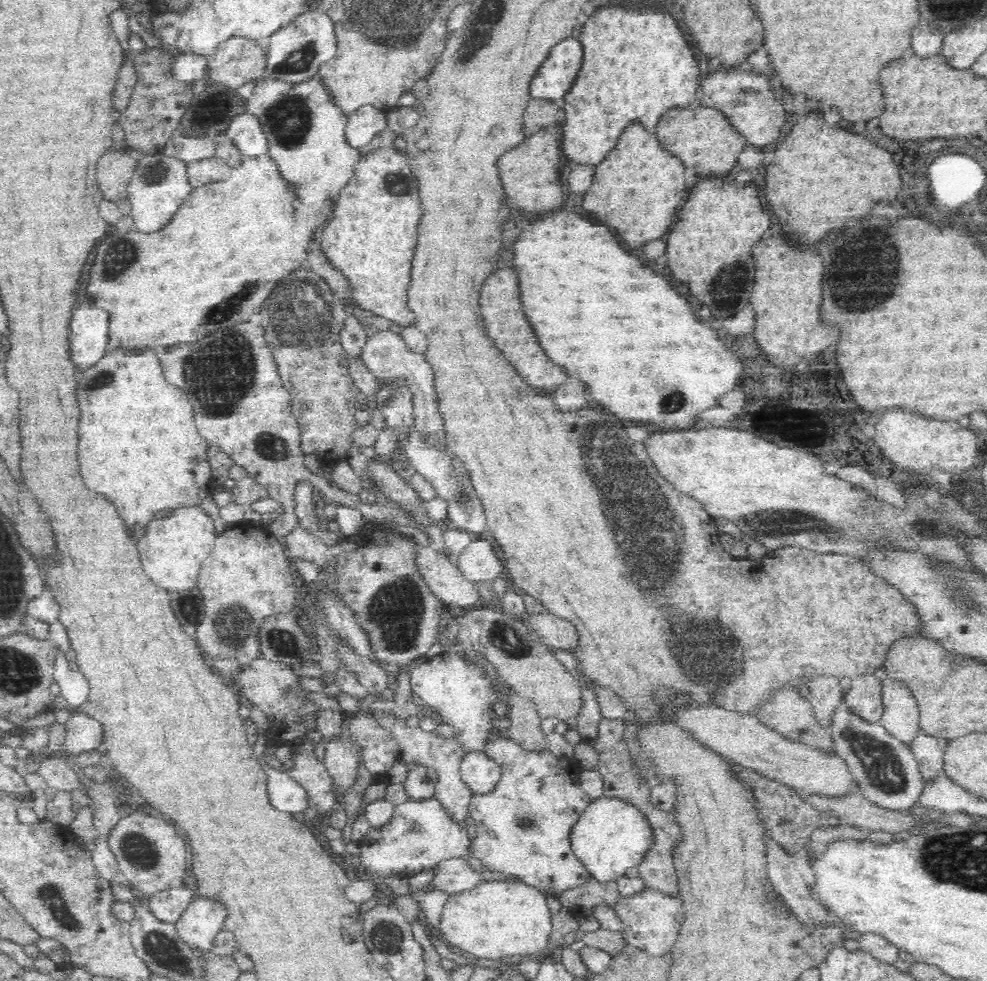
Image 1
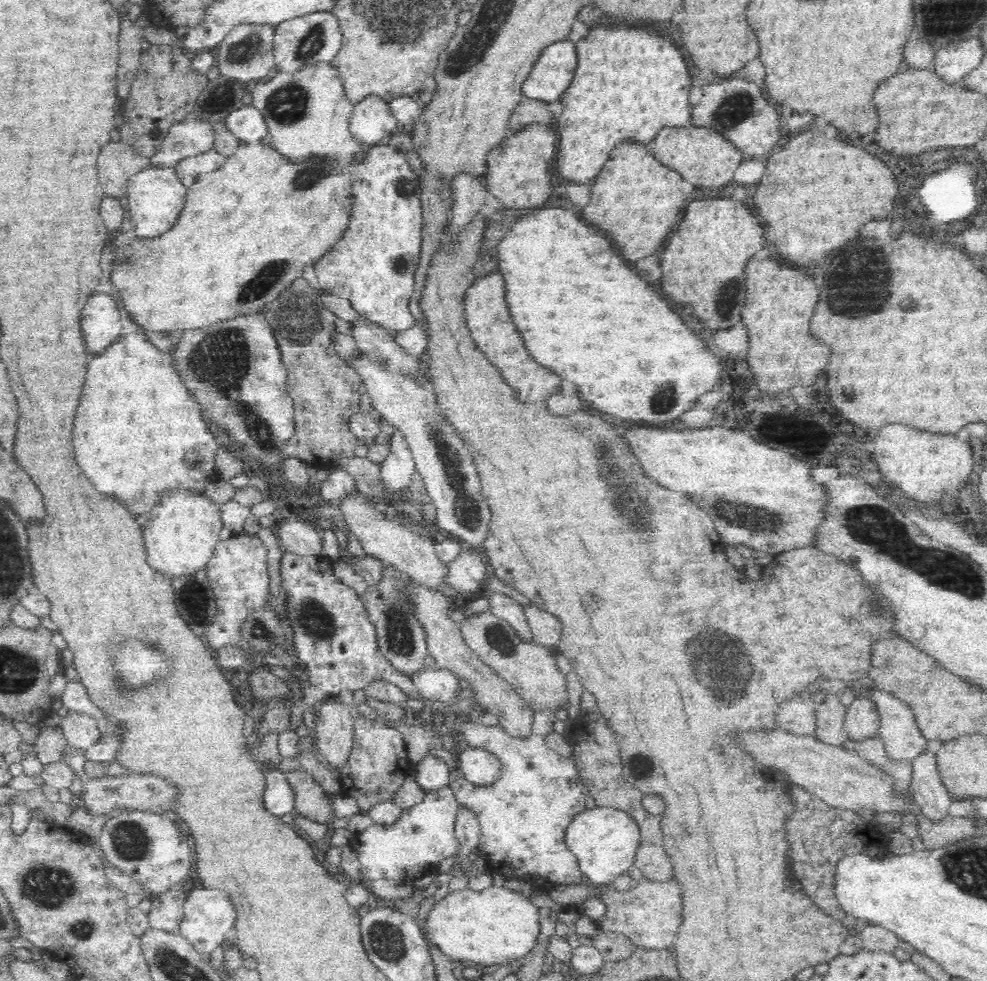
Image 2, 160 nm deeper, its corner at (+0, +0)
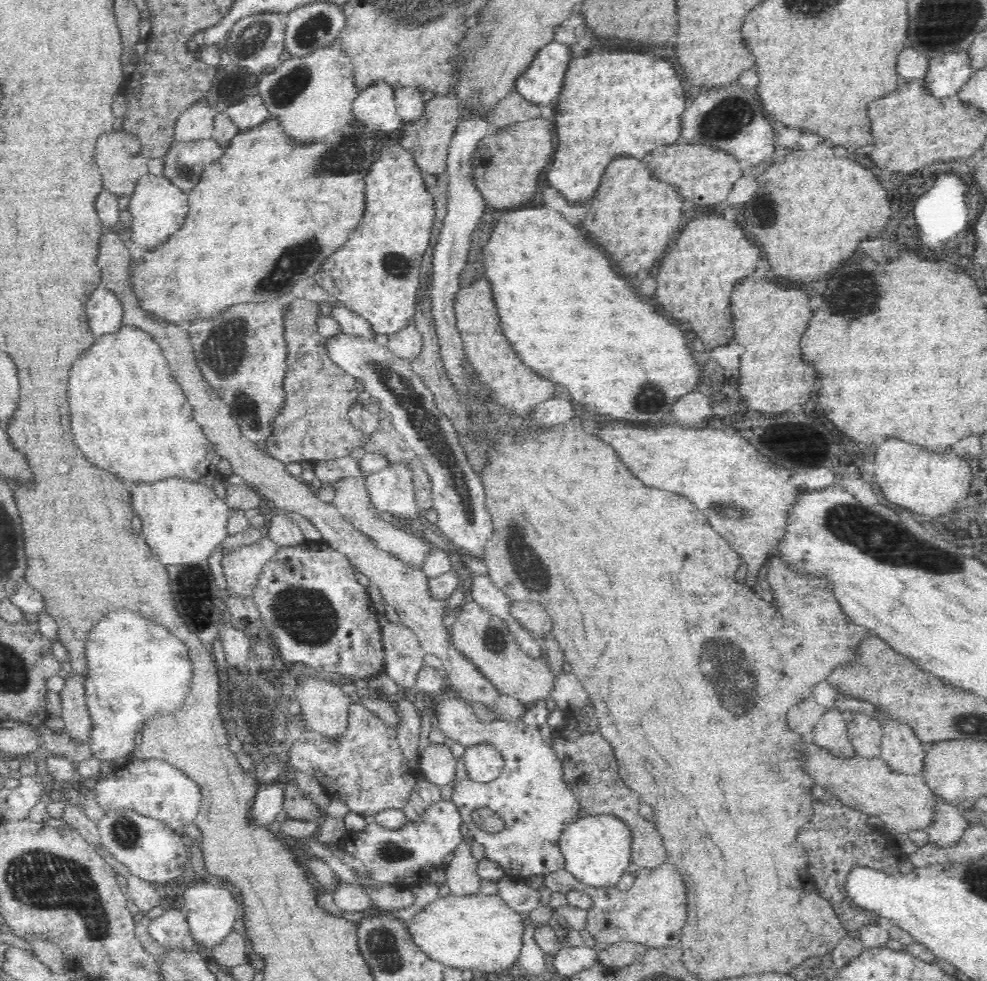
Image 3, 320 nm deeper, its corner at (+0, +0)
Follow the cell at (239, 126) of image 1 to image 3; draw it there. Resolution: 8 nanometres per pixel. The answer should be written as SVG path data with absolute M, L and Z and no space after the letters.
M259 95L246 96L240 102L230 105L225 112L242 132L256 128L270 118L268 109L261 102Z

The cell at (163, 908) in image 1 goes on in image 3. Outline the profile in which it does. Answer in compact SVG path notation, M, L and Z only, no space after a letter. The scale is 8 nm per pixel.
M165 905L166 912L158 918L151 920L149 931L153 938L166 948L184 948L196 950L196 943L190 935L188 927L188 914L183 905Z

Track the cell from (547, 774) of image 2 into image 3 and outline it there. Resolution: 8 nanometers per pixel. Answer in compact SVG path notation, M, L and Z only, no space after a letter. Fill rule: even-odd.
M451 693L448 699L435 704L434 712L437 714L440 731L444 732L446 738L450 738L464 747L477 744L491 744L503 755L503 772L495 781L479 783L476 781L461 781L453 786L451 799L458 805L464 826L469 828L474 840L485 846L485 856L488 860L498 863L504 874L515 879L528 881L530 876L545 876L558 872L566 867L564 853L560 850L560 838L564 829L575 820L578 820L580 812L580 801L576 793L570 791L570 787L564 780L564 765L551 745L544 741L540 729L535 725L526 725L523 720L518 722L506 722L496 719L492 723L483 723L476 718L472 705ZM480 808L486 808L494 812L502 822L503 831L486 832L482 830L472 814Z

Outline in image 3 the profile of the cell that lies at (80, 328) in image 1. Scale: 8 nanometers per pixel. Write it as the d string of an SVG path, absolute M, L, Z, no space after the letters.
M98 286L86 306L87 323L95 337L114 334L122 328L123 306L119 298L104 286Z

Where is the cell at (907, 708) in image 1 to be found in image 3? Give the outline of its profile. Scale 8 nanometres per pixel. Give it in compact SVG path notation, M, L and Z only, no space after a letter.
M882 707L869 708L881 721L881 757L892 771L900 774L922 774L926 750L920 737L906 722L893 718Z

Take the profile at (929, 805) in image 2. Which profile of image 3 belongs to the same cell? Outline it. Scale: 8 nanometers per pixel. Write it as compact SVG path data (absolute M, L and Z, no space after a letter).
M933 796L933 815L926 831L929 842L934 842L942 847L955 843L961 837L963 830L968 826L956 805L948 803L942 797Z

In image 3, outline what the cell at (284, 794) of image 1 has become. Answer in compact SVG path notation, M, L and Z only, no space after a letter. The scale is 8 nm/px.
M283 781L270 783L261 787L254 798L254 806L250 817L258 825L272 824L276 816L282 812L285 802L285 785Z

